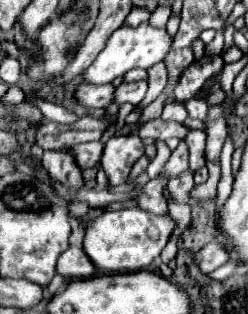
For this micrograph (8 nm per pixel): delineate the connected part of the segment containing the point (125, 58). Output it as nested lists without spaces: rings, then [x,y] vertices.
[[[148,22],[140,24],[138,28],[130,28],[130,26],[120,26],[106,42],[104,50],[96,56],[96,60],[80,74],[82,82],[86,84],[108,84],[114,82],[116,78],[124,76],[128,70],[132,68],[150,68],[158,62],[164,60],[164,56],[168,54],[172,44],[172,38],[168,36],[166,28],[154,28]]]

